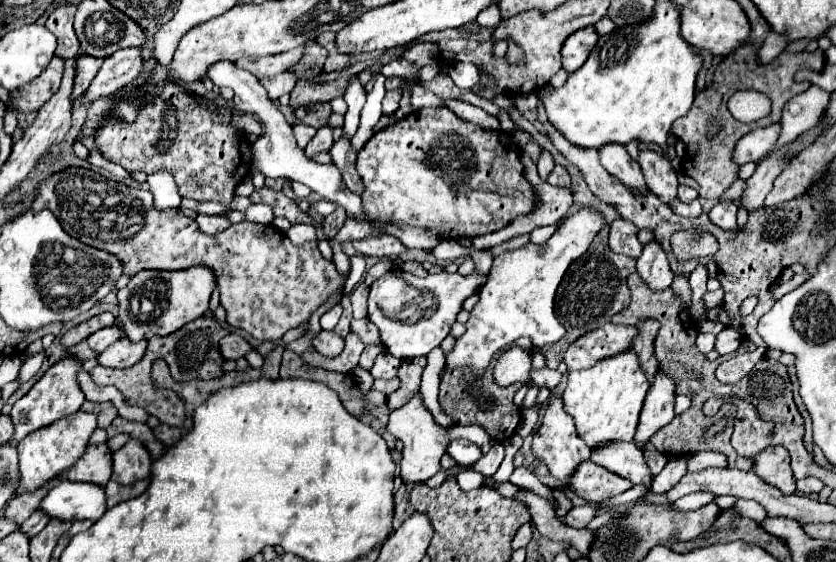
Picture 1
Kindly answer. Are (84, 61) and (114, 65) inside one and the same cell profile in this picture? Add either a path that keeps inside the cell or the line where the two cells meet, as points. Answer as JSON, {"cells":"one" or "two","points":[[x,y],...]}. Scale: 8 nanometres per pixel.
{"cells":"two","points":[[73,100],[82,98],[86,94],[94,77],[98,74],[104,58]]}

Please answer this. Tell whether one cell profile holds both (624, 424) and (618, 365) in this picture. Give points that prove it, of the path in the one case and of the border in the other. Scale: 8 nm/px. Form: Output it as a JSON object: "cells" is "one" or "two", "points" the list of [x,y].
{"cells":"one","points":[[614,406]]}

